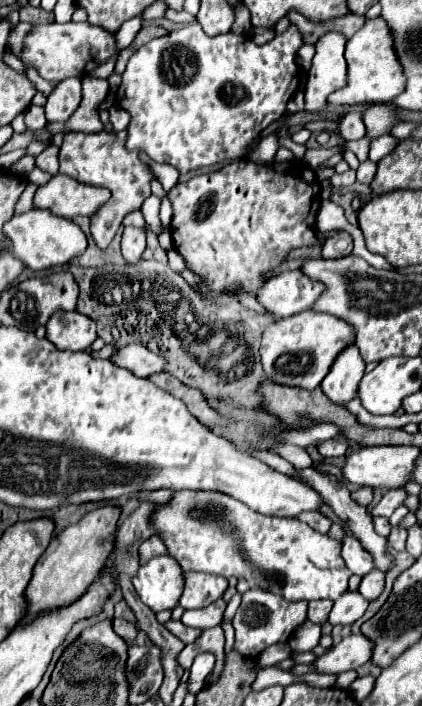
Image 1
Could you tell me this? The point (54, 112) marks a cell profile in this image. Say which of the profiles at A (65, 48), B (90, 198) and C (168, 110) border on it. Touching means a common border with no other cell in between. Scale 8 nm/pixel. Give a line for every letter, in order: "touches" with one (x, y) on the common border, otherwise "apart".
A: touches (70, 76)
B: apart
C: apart

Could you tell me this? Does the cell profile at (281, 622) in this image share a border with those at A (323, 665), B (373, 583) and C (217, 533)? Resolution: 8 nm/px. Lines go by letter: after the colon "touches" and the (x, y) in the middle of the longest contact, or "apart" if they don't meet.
A: apart
B: apart
C: touches (279, 594)

